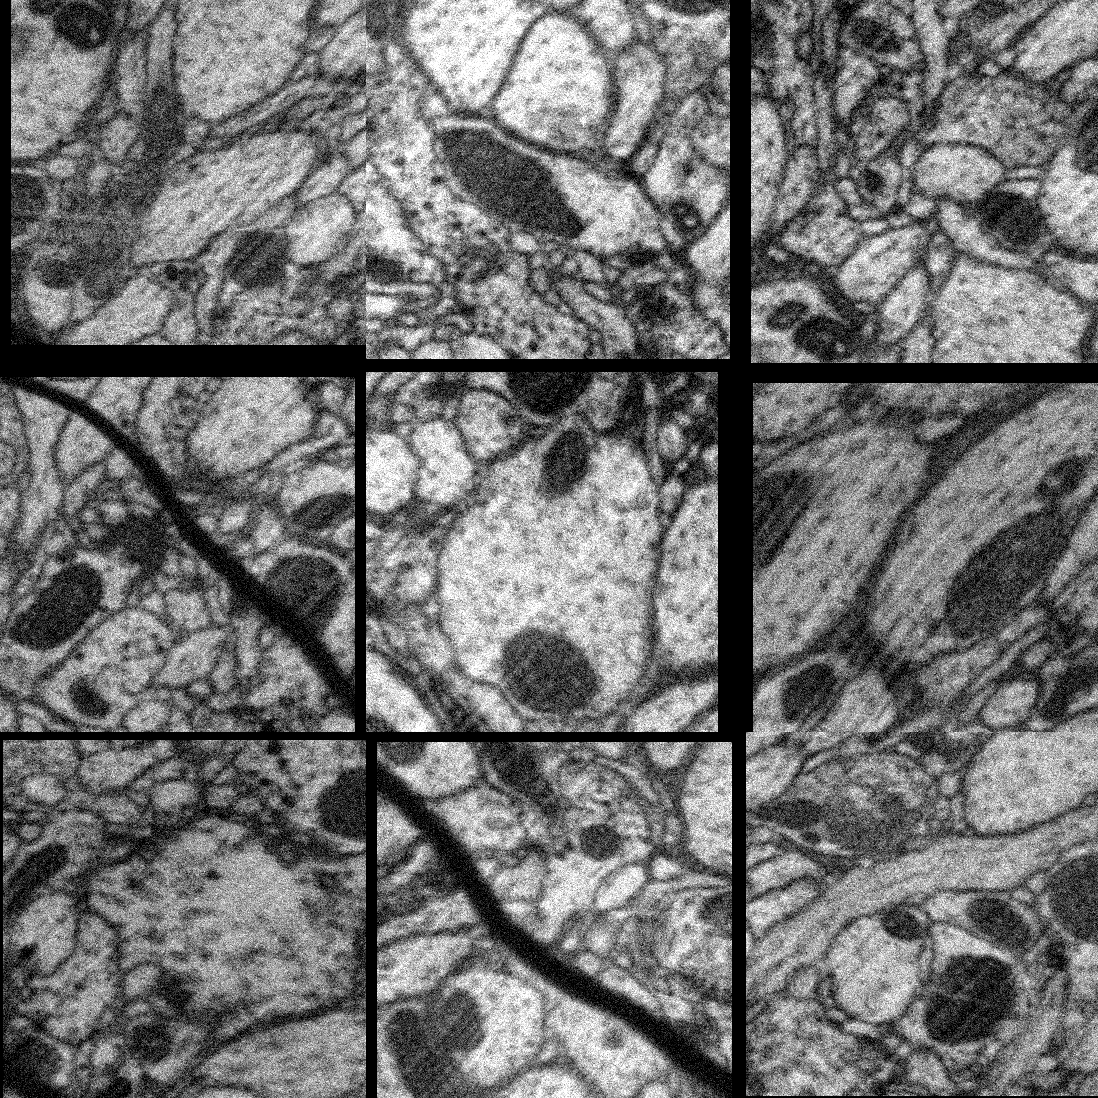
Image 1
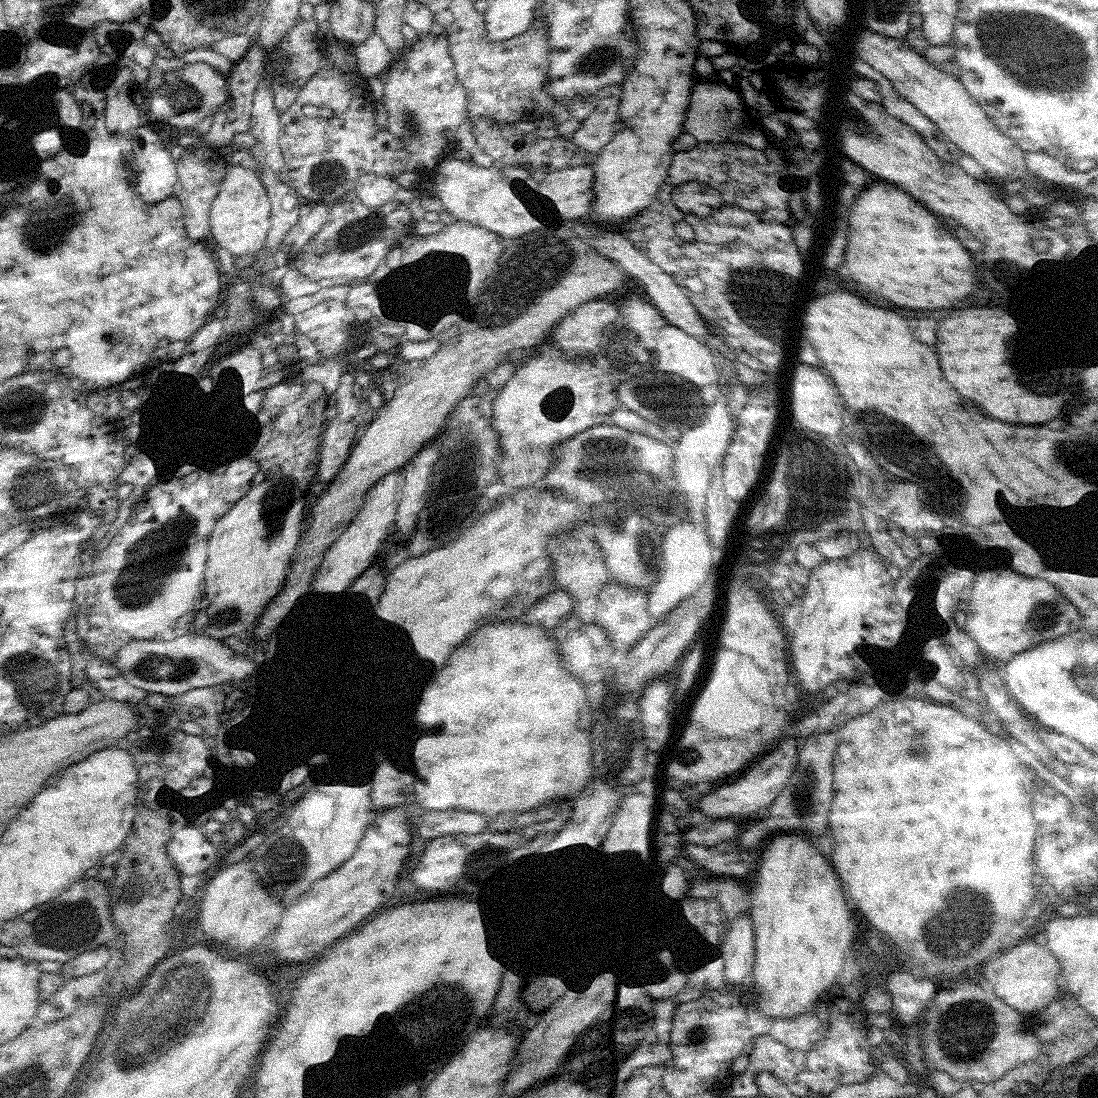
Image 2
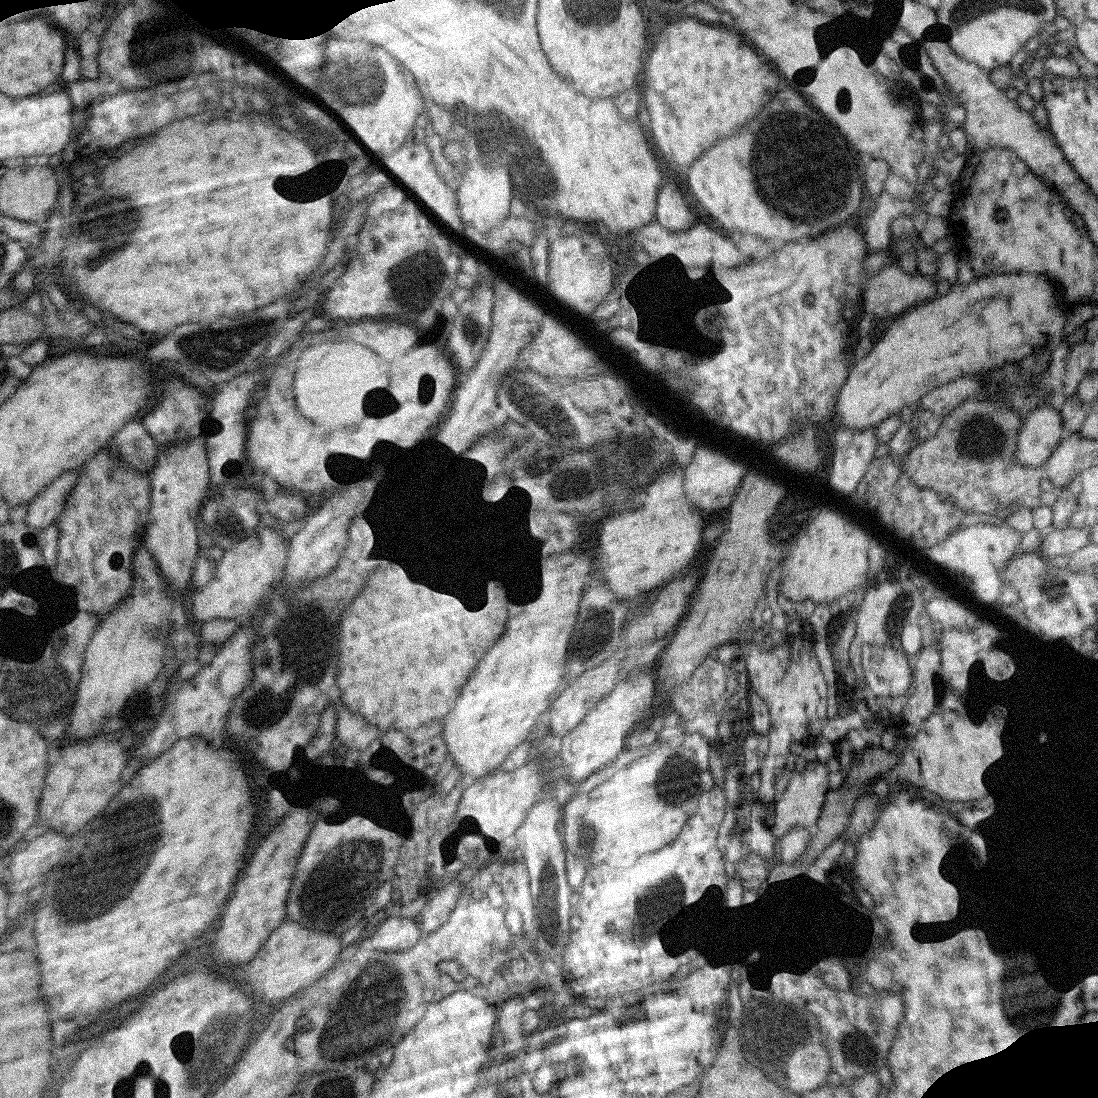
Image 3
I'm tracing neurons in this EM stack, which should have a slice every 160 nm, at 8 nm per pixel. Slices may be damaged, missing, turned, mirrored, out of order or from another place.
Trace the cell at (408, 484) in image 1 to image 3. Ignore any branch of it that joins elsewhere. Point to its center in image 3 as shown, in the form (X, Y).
(21, 58)

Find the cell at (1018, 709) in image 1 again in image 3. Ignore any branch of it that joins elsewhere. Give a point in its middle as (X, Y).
(395, 934)

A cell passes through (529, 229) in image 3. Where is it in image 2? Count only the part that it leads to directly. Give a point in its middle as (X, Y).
(877, 529)

